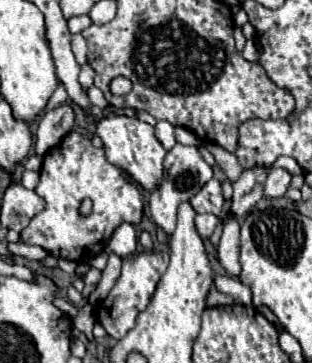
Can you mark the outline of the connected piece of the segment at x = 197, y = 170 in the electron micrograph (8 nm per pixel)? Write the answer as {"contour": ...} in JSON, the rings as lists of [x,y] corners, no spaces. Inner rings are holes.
{"contour":[[[176,144],[164,158],[164,176],[162,182],[158,184],[156,190],[150,192],[150,212],[154,222],[166,230],[166,234],[170,236],[176,228],[176,210],[182,202],[190,200],[194,194],[200,192],[200,188],[212,178],[212,168],[204,162],[204,158],[200,156],[196,146],[184,146],[184,144]]]}

